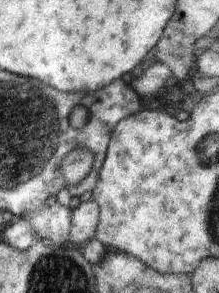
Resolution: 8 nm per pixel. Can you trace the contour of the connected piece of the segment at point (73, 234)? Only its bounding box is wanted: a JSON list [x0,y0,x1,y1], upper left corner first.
[70,200,99,247]

